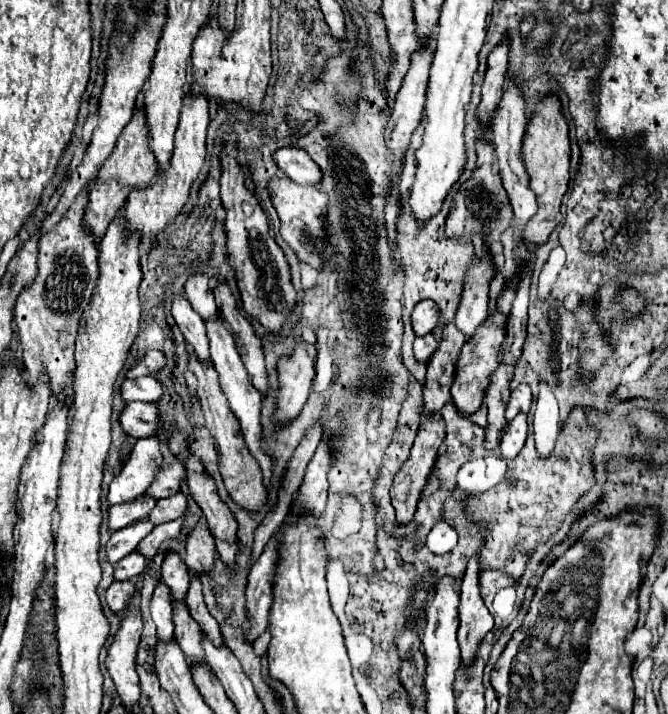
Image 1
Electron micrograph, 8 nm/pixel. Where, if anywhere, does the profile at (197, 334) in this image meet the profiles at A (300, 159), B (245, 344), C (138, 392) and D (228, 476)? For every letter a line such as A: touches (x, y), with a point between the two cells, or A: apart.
A: apart
B: apart
C: apart
D: touches (198, 356)

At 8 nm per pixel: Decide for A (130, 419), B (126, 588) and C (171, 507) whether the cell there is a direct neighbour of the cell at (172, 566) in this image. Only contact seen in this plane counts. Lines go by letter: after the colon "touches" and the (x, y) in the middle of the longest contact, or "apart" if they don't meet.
A: apart
B: apart
C: apart

